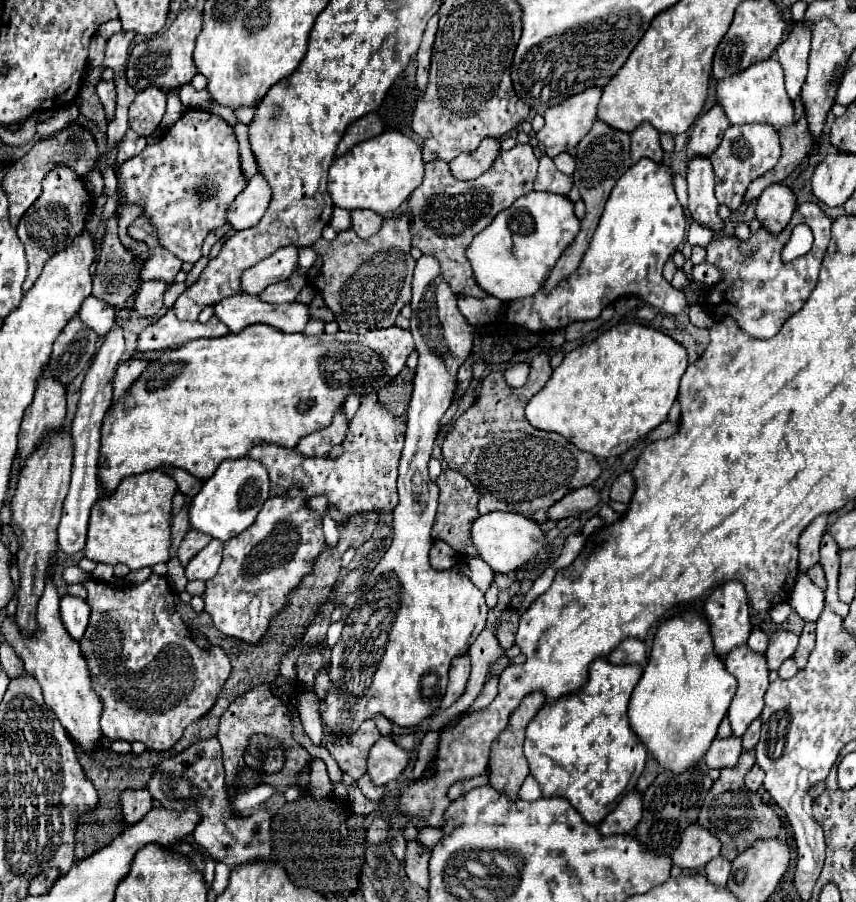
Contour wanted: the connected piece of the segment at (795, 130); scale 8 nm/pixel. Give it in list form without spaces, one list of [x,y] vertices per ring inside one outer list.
[[[801,117],[795,127],[789,127],[789,129],[781,129],[779,133],[779,143],[781,143],[781,159],[779,163],[765,175],[757,177],[749,189],[745,191],[745,201],[753,201],[757,199],[765,187],[773,185],[773,183],[781,183],[783,179],[787,179],[793,169],[807,157],[809,149],[813,147],[813,139],[809,135],[809,129],[807,129],[807,121],[805,117]]]

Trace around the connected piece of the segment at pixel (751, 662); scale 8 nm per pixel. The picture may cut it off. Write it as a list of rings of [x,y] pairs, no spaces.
[[[739,645],[737,649],[731,649],[725,657],[725,667],[729,673],[733,673],[739,681],[739,687],[737,687],[737,693],[731,701],[731,707],[727,711],[727,717],[729,717],[729,723],[731,723],[731,729],[733,729],[733,735],[741,737],[747,727],[751,725],[753,719],[757,719],[761,715],[761,709],[763,709],[763,695],[765,695],[765,689],[769,685],[769,669],[767,669],[767,663],[765,663],[765,655],[763,653],[757,653],[753,649],[749,649],[749,645]]]

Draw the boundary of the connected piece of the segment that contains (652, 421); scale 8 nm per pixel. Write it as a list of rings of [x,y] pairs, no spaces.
[[[621,323],[589,345],[569,351],[563,363],[553,369],[547,385],[527,403],[525,417],[535,429],[555,431],[581,451],[593,453],[597,459],[607,459],[625,453],[637,439],[667,421],[669,409],[677,399],[679,381],[687,369],[687,351],[665,333],[639,325]]]

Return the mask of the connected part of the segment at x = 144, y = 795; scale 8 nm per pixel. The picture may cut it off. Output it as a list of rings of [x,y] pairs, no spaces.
[[[147,789],[125,791],[121,795],[121,805],[123,805],[125,823],[133,825],[133,823],[141,821],[141,817],[145,817],[145,813],[149,813],[153,809],[153,797]]]

